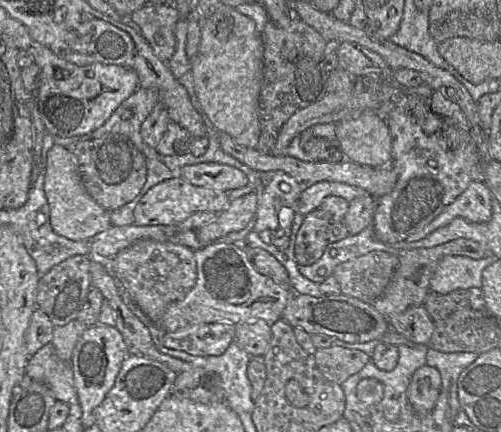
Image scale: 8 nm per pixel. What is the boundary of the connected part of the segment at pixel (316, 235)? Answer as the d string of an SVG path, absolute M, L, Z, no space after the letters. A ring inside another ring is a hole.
M318 208L308 213L294 242L294 258L299 266L317 262L328 246L327 222Z

